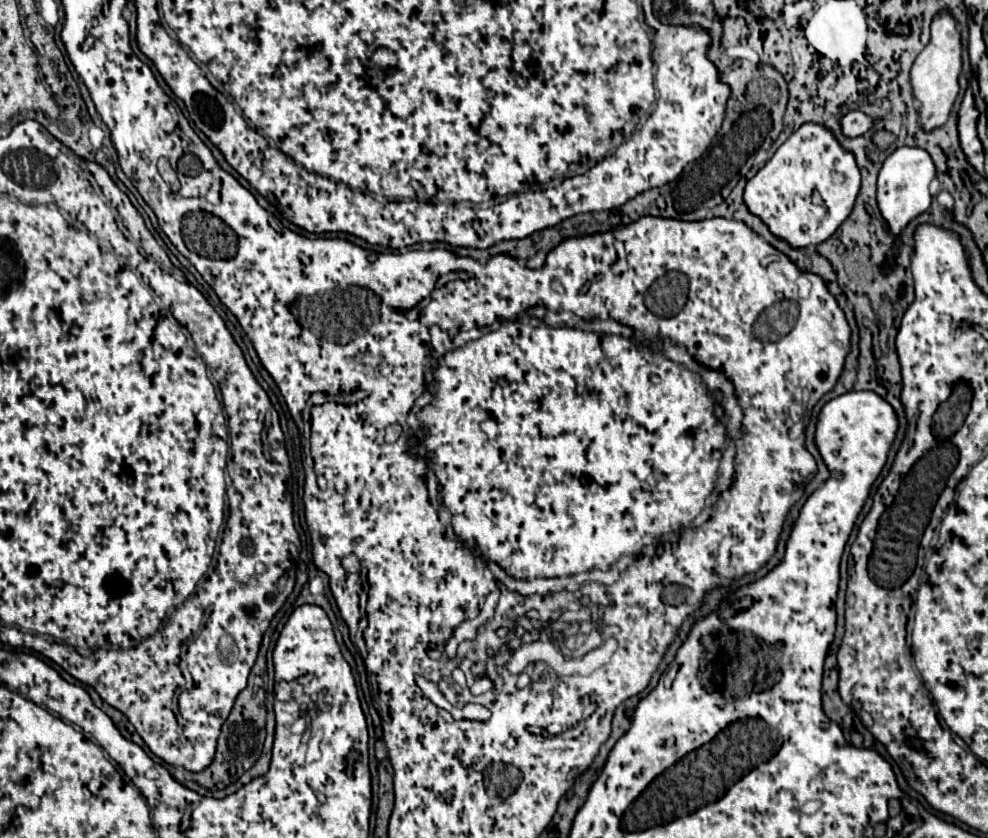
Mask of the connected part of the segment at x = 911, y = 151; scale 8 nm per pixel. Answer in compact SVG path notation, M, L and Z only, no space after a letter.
M916 146L896 148L884 160L882 170L878 174L878 206L894 236L900 236L900 232L912 218L916 218L928 210L930 200L932 200L930 182L934 180L934 176L936 176L936 166L934 166L930 154Z

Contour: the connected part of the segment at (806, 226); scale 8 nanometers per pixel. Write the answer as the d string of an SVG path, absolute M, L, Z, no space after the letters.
M808 122L776 150L752 180L748 180L744 202L752 214L768 224L772 234L784 238L792 248L804 248L816 246L836 232L850 216L858 190L860 170L854 154L840 146L832 130Z

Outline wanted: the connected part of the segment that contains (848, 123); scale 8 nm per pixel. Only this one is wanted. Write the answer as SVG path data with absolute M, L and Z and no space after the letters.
M852 110L842 118L842 130L846 136L860 136L874 126L872 116L864 114L862 110Z

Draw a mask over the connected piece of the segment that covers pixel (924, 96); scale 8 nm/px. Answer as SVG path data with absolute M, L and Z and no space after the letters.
M944 8L932 18L930 24L930 42L914 60L910 78L914 98L920 100L920 124L926 132L942 126L952 110L952 104L958 96L958 76L962 72L962 38L956 18Z

